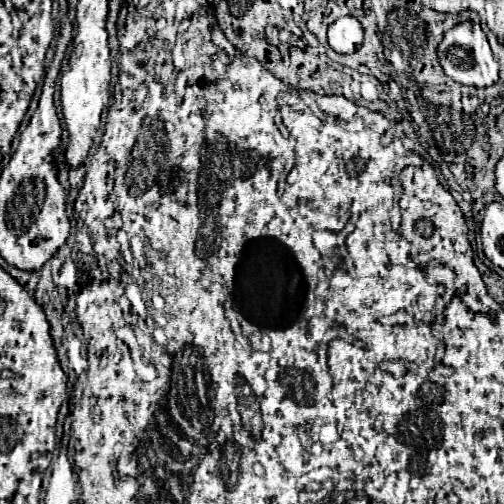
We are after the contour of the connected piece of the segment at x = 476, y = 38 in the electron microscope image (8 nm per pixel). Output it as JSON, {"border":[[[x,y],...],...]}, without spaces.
{"border":[[[462,22],[462,24],[454,26],[452,30],[448,30],[438,46],[438,60],[444,68],[444,72],[460,84],[486,88],[486,86],[492,86],[498,82],[498,60],[494,58],[480,24]]]}

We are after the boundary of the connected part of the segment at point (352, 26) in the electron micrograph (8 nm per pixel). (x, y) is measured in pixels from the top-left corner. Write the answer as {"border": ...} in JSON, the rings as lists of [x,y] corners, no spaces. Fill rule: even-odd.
{"border":[[[344,16],[328,28],[328,44],[338,54],[352,54],[362,46],[362,40],[364,30],[354,16]]]}

